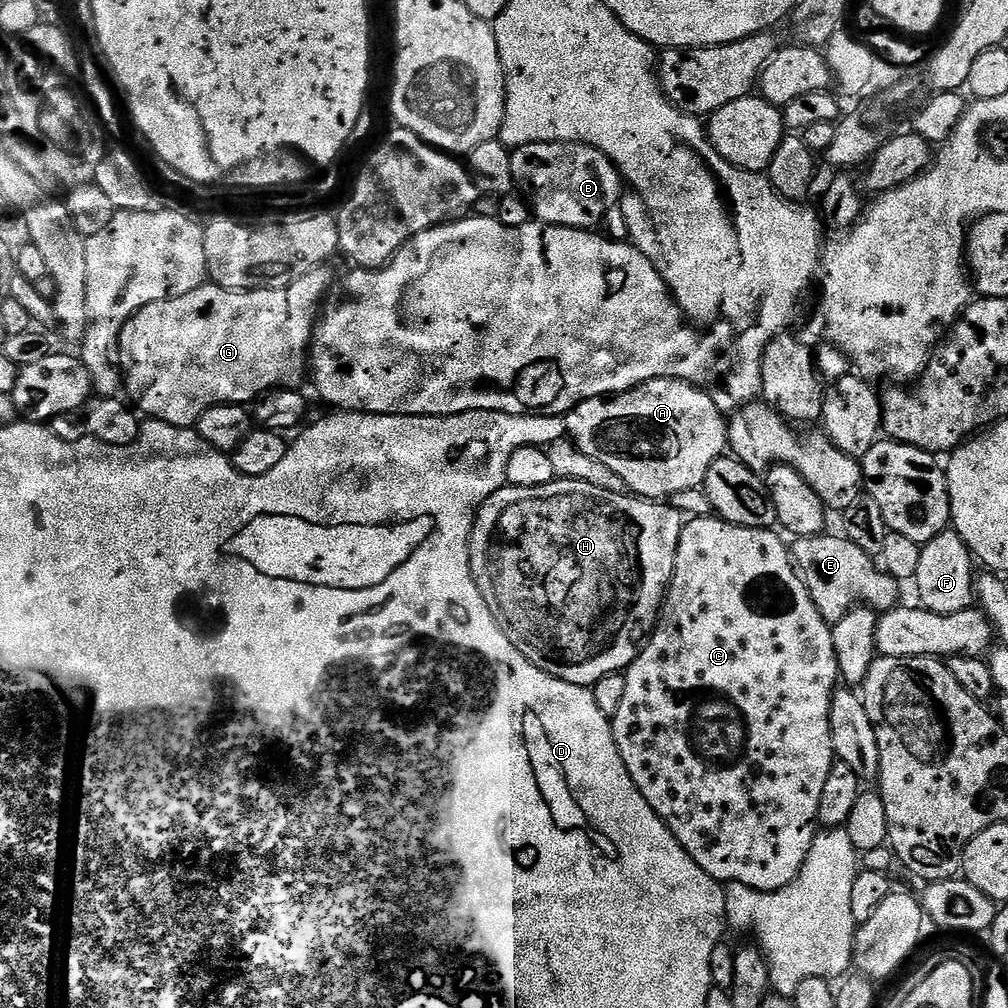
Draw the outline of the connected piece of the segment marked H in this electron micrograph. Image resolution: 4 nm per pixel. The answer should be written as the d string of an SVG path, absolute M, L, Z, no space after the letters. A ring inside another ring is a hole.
M557 478L546 486L533 488L505 486L499 488L482 505L476 514L476 523L472 525L472 545L470 546L472 577L482 598L486 598L486 606L490 606L490 614L494 614L494 622L531 664L562 682L591 688L602 678L615 672L623 673L629 668L635 662L642 645L652 635L660 618L668 586L672 582L676 551L685 523L684 513L672 507L671 503L646 500L635 494L602 490L598 486L590 486L590 482Z

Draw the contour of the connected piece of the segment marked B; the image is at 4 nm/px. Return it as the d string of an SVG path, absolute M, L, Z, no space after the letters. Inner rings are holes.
M555 140L527 144L515 149L512 152L512 183L528 199L528 203L532 206L533 217L539 223L549 226L595 229L603 225L604 215L617 207L622 200L620 169L614 166L610 158L606 158L606 154L588 144L563 144Z

